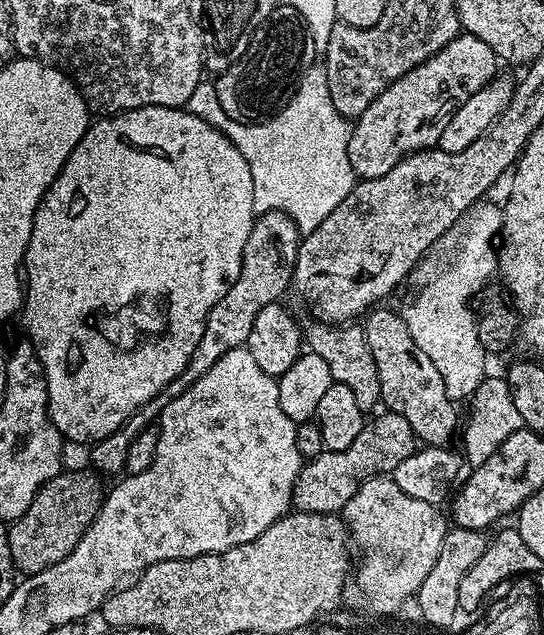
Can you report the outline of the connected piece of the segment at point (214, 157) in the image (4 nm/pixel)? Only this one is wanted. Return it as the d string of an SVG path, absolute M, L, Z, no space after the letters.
M148 105L138 109L117 111L112 115L102 117L105 117L102 121L94 120L90 124L88 131L83 135L83 139L79 139L75 151L71 151L71 155L63 163L59 175L53 180L49 190L45 192L44 199L38 203L33 226L31 227L31 239L27 243L27 251L25 252L25 260L23 262L23 314L25 313L26 319L29 320L27 337L28 340L33 342L33 348L37 350L37 358L45 369L47 391L49 392L49 418L53 420L53 425L61 432L61 436L66 442L89 441L88 443L96 443L103 440L104 437L110 437L114 431L121 428L148 401L160 398L165 392L165 386L171 384L185 370L187 363L193 358L195 347L199 347L199 339L203 339L203 331L205 330L206 323L209 321L209 316L215 307L215 303L219 303L219 299L223 299L223 295L227 295L229 288L239 279L241 264L243 263L243 251L247 247L247 239L251 235L255 224L251 167L247 167L247 159L243 159L243 155L239 155L235 143L231 143L231 139L226 133L221 132L211 123L199 119L199 115L190 113L188 108L174 107L172 105Z

